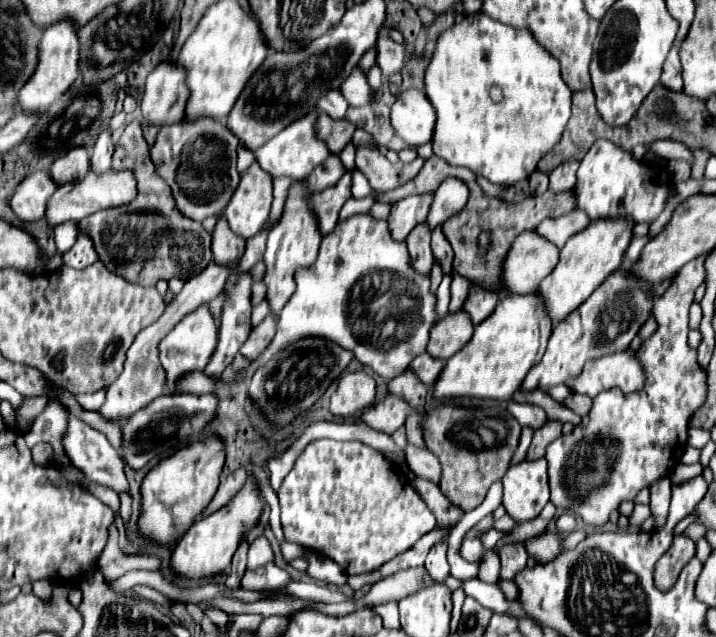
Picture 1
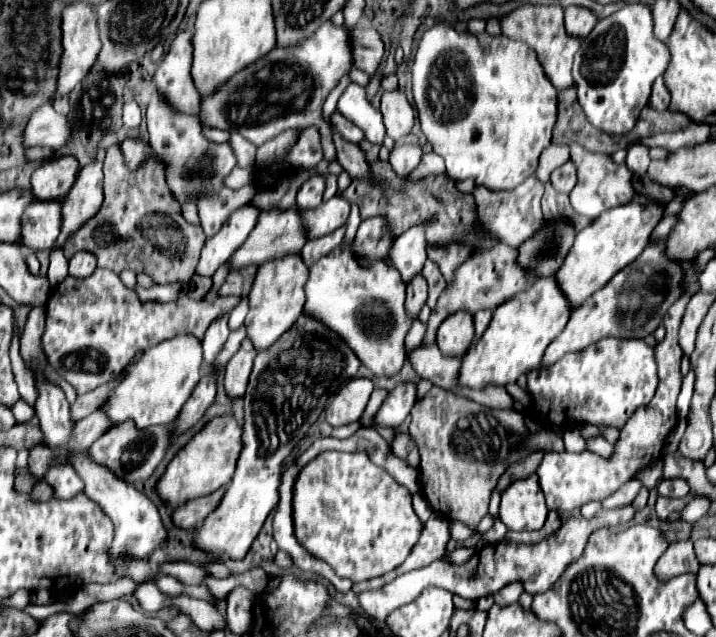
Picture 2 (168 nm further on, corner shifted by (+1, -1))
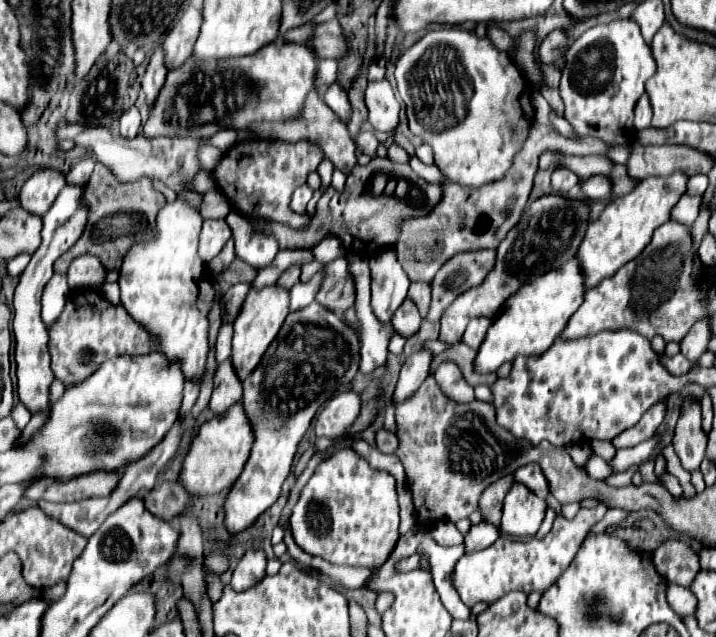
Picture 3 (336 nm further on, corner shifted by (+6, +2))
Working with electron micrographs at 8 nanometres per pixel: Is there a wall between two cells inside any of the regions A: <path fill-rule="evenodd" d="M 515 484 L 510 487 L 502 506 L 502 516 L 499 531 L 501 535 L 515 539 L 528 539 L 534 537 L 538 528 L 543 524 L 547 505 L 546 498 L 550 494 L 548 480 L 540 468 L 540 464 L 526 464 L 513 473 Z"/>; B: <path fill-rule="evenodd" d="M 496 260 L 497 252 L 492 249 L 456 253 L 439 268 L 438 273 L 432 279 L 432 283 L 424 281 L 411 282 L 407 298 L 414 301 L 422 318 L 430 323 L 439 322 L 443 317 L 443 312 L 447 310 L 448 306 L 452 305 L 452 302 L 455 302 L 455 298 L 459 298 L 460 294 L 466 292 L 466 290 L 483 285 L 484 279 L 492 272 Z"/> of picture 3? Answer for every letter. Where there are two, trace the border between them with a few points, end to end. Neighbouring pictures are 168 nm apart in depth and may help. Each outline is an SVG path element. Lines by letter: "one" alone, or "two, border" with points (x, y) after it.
A: two, border (515, 482), (518, 481), (524, 484), (545, 501)
B: two, border (431, 283), (430, 303), (425, 315), (426, 318)

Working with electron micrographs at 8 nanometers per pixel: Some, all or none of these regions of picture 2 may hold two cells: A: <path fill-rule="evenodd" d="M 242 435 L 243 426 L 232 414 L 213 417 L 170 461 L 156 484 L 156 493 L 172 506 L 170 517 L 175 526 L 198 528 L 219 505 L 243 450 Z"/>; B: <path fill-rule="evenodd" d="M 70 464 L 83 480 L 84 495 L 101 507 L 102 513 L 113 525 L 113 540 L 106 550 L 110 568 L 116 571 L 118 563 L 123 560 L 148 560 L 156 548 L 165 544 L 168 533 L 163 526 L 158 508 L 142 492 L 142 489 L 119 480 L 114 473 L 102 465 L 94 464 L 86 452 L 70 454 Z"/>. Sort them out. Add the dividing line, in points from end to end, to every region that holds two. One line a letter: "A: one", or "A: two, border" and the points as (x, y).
A: two, border (225, 487), (223, 486), (208, 494), (186, 500), (173, 509)
B: one

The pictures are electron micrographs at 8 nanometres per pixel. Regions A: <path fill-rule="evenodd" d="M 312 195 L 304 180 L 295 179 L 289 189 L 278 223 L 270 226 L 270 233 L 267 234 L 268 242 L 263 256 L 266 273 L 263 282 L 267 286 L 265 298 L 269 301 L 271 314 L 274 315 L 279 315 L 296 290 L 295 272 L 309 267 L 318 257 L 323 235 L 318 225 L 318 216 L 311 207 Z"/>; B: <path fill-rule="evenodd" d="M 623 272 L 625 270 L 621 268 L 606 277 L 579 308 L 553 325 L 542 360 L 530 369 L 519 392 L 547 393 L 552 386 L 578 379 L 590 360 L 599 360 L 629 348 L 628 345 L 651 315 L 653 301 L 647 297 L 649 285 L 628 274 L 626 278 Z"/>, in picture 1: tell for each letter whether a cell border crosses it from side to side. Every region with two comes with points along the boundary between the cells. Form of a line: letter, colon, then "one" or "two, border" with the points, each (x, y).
A: one
B: one

